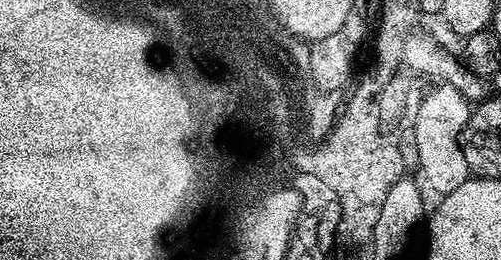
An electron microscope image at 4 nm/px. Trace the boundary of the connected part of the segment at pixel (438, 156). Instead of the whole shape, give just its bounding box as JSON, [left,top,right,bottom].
[415,82,473,197]

